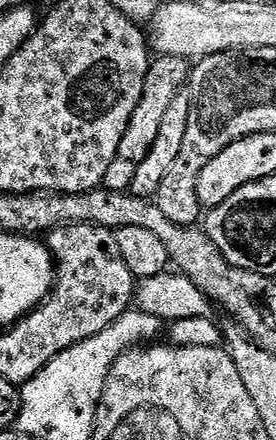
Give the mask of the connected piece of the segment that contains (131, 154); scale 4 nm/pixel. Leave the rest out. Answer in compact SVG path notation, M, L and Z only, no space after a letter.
M155 55L151 59L148 78L144 78L144 94L140 94L140 102L136 102L136 110L132 110L132 118L128 122L128 130L124 130L120 150L116 150L116 158L112 158L112 166L108 166L108 174L104 174L102 179L109 192L129 189L132 178L136 178L136 170L140 170L140 162L144 162L152 146L156 146L160 126L164 123L164 113L172 107L179 92L187 87L191 71L191 61L182 56Z

